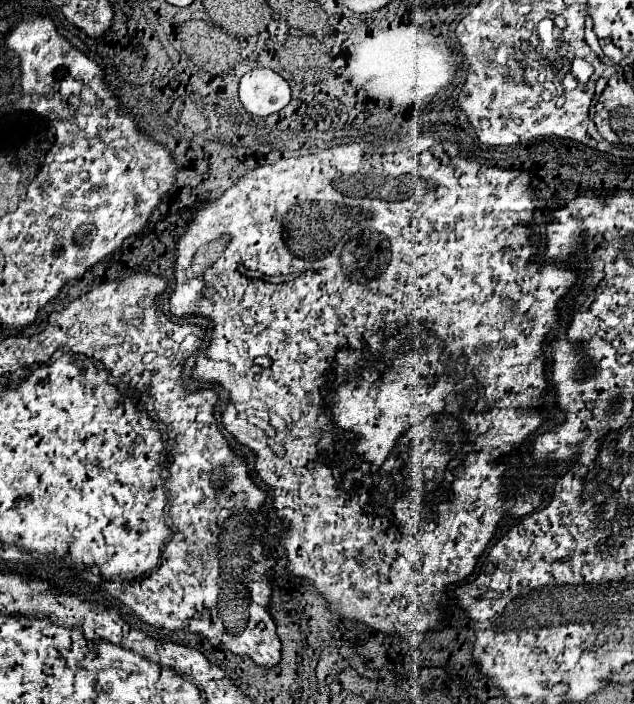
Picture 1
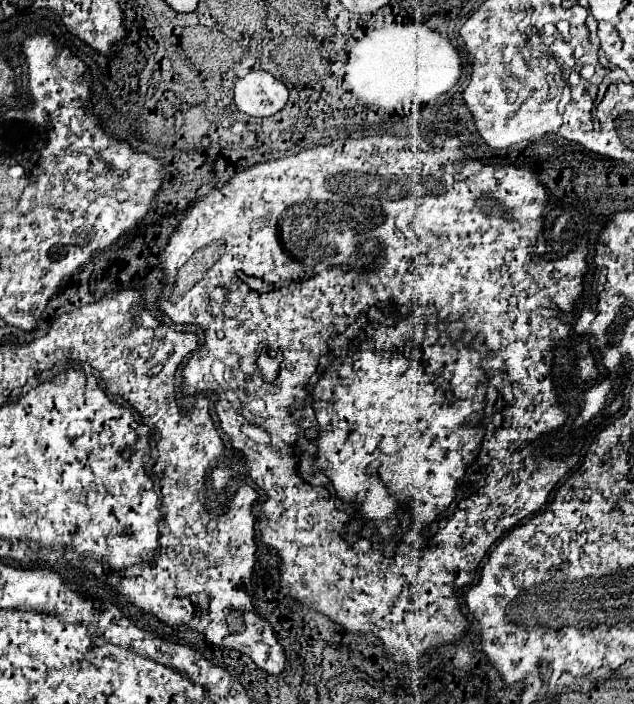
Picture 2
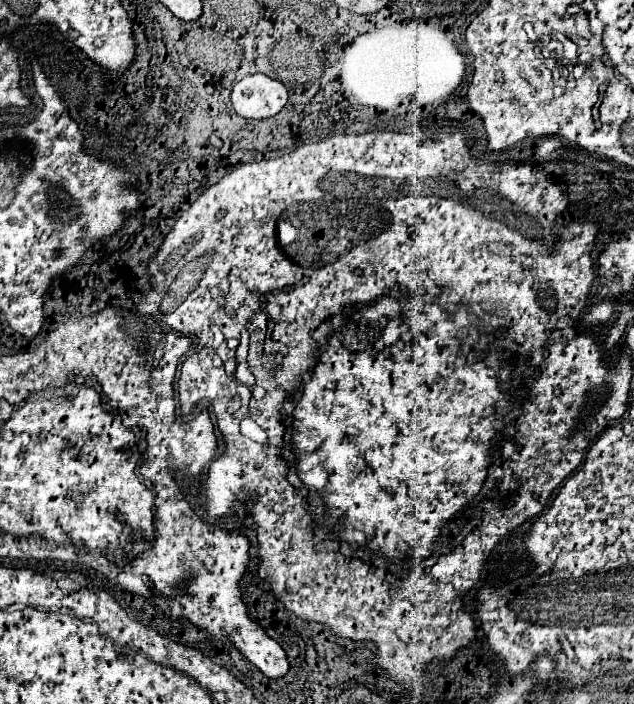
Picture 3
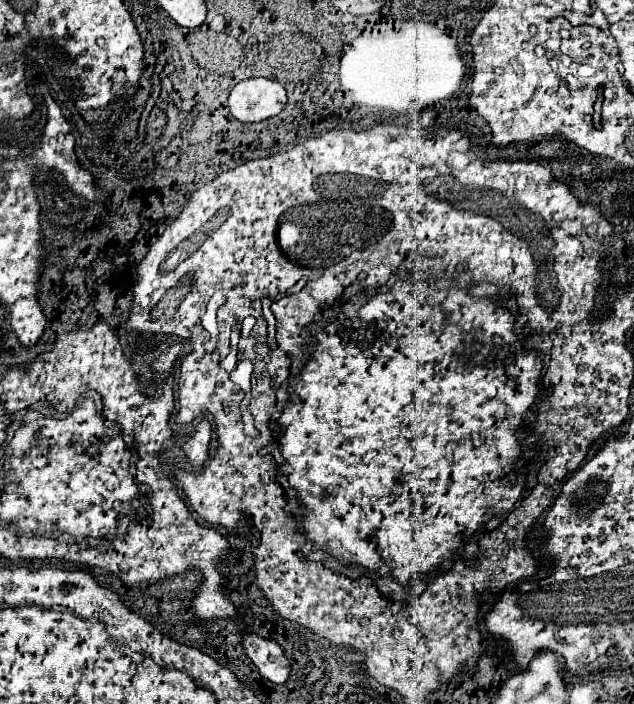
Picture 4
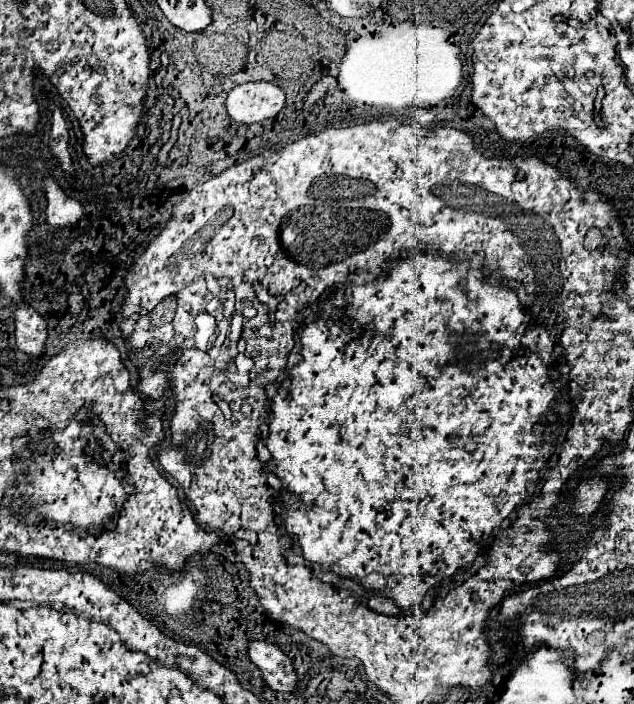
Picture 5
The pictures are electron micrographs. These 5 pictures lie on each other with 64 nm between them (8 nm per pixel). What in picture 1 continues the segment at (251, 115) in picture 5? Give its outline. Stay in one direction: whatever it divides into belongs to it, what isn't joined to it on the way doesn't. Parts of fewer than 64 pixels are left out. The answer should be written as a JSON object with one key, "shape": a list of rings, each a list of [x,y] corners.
{"shape":[[[254,68],[242,76],[238,98],[246,112],[254,116],[270,116],[290,102],[290,86],[274,70]]]}

